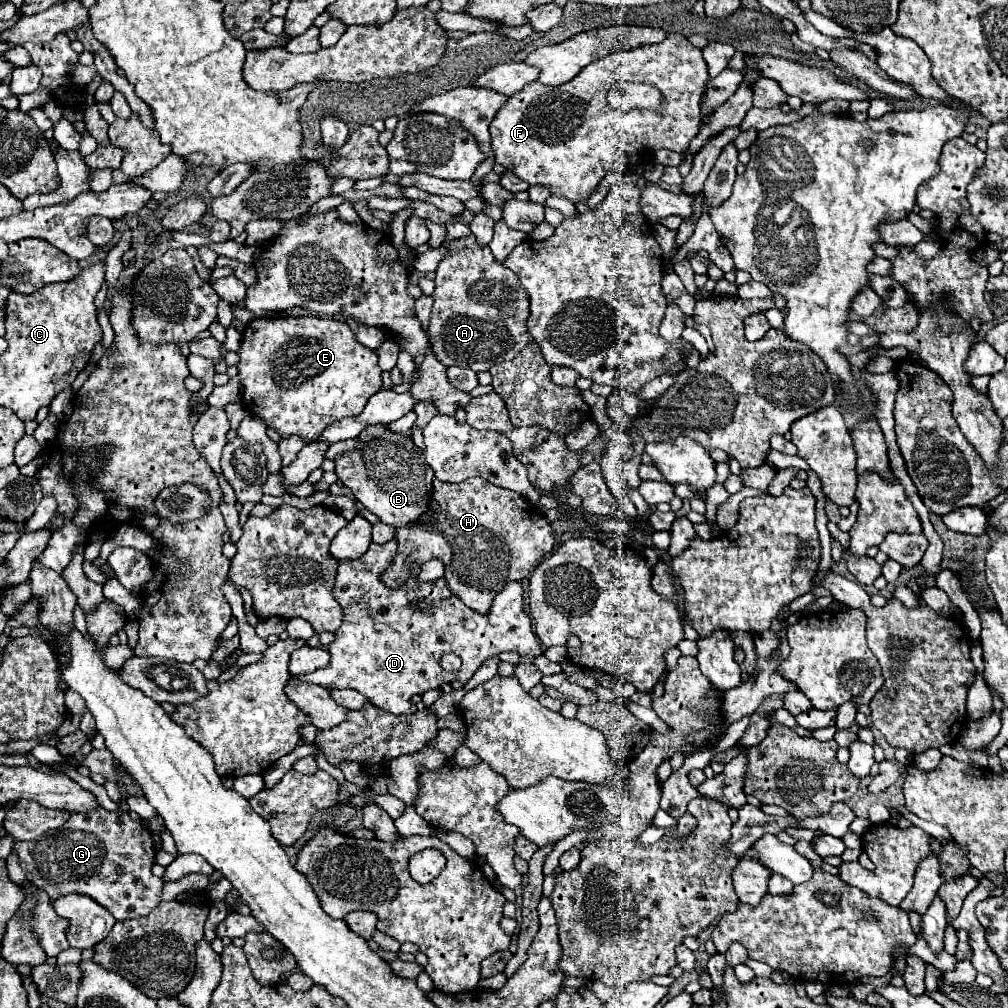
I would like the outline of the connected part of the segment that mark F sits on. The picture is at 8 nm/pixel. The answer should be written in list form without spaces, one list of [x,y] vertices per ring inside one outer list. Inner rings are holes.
[[[669,33],[657,45],[645,45],[631,51],[617,51],[607,55],[605,59],[593,61],[589,67],[585,67],[585,71],[581,71],[581,75],[561,87],[531,83],[523,91],[511,95],[511,99],[505,103],[505,107],[499,109],[489,127],[495,163],[503,165],[507,171],[515,173],[529,185],[547,185],[553,195],[563,195],[573,203],[585,203],[591,191],[601,183],[607,173],[629,173],[631,167],[649,163],[653,151],[657,149],[671,149],[683,153],[689,147],[689,141],[699,131],[699,105],[707,81],[709,73],[701,51],[693,47],[685,35]],[[623,81],[655,85],[663,95],[661,107],[657,111],[633,109],[629,113],[621,113],[609,107],[609,87],[613,87],[613,83]]]

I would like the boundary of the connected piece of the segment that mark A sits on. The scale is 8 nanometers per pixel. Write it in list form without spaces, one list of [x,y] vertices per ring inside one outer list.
[[[473,235],[449,239],[449,255],[435,271],[433,315],[429,335],[435,357],[445,365],[489,371],[489,367],[515,359],[531,339],[527,331],[529,295],[513,271],[493,259],[489,247],[481,247]]]

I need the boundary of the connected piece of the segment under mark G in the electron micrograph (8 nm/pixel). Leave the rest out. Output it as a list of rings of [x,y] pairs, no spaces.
[[[103,807],[91,813],[73,813],[63,827],[55,831],[47,831],[39,839],[33,839],[29,843],[15,841],[13,851],[17,851],[21,859],[21,867],[27,873],[27,879],[37,889],[47,891],[51,899],[59,899],[61,895],[67,895],[67,893],[81,893],[95,899],[119,921],[143,917],[159,905],[163,881],[151,873],[151,867],[155,863],[151,831],[145,829],[139,821],[133,821],[127,813],[105,811]]]

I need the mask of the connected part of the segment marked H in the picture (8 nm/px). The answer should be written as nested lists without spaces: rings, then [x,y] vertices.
[[[481,477],[467,479],[459,485],[453,483],[443,483],[439,479],[433,479],[433,495],[429,501],[429,511],[421,515],[421,523],[413,523],[413,527],[399,527],[395,531],[395,541],[397,541],[397,555],[389,571],[381,575],[381,581],[389,589],[401,589],[405,587],[409,579],[409,567],[407,563],[417,563],[423,565],[431,559],[441,559],[445,565],[445,581],[447,587],[463,599],[463,603],[479,613],[489,611],[497,591],[505,589],[505,583],[509,581],[523,581],[539,563],[545,555],[553,551],[555,539],[551,533],[551,527],[543,513],[533,507],[529,501],[525,501],[521,495],[497,487]]]

